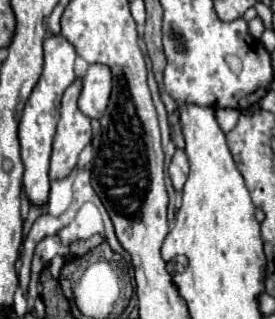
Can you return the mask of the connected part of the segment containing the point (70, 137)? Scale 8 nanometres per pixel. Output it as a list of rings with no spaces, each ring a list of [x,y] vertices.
[[[76,80],[62,98],[62,110],[58,120],[58,130],[52,144],[52,158],[50,158],[50,178],[62,180],[70,176],[70,172],[78,166],[78,156],[86,144],[92,140],[90,118],[84,116],[78,106],[78,94],[82,90],[82,82]]]

